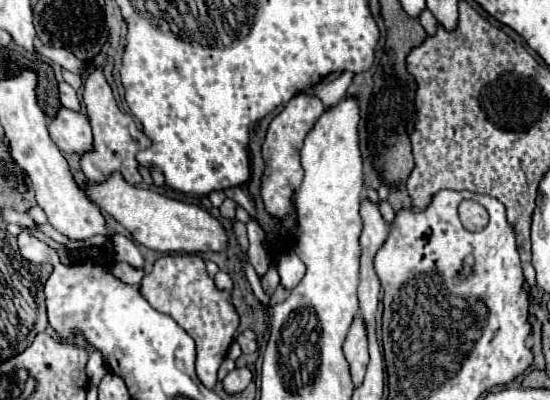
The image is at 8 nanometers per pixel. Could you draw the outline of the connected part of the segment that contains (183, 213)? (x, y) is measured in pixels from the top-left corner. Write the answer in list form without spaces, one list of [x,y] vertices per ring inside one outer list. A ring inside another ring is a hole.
[[[118,170],[102,182],[86,180],[80,188],[94,206],[106,210],[106,214],[118,220],[132,234],[132,238],[146,248],[158,252],[218,252],[226,246],[226,230],[202,206],[178,202],[154,190],[132,186],[122,178],[122,174],[118,174]]]

